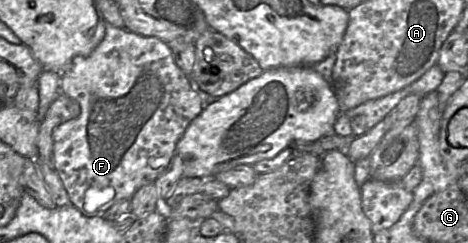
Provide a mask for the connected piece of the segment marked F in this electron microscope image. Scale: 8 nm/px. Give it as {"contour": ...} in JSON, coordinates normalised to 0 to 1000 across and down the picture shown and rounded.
{"contour":[[[226,95],[224,148],[212,185],[188,230],[158,230],[147,263],[128,296],[128,374],[160,407],[171,432],[171,473],[124,514],[113,539],[111,687],[124,716],[154,848],[186,893],[218,889],[235,852],[259,823],[278,823],[303,765],[327,753],[353,704],[376,634],[376,597],[404,510],[432,457],[425,379],[408,325],[376,263],[368,210],[353,169],[280,132],[267,115],[250,115]]]}

